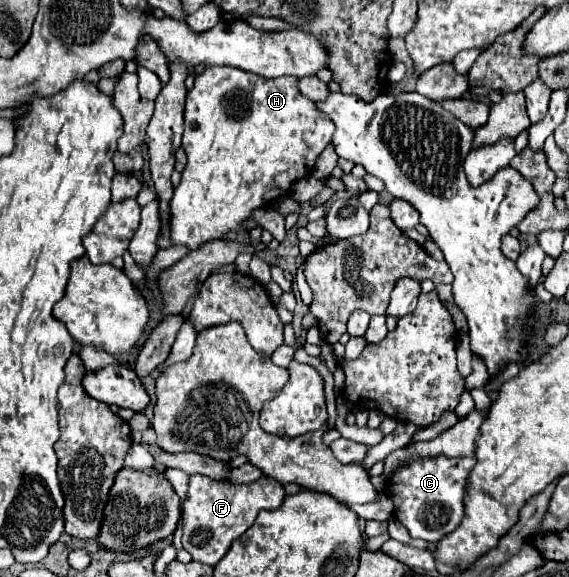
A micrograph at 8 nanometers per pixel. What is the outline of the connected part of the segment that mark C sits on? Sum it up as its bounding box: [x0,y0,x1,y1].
[386,457,474,543]

